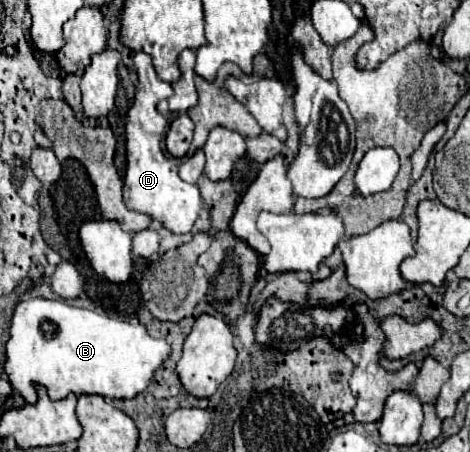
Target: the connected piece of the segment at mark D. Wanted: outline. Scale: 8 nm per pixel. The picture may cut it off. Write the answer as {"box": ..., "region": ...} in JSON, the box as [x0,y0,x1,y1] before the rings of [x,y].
{"box":[123,51,203,235],"region":[[[143,51],[135,53],[133,63],[139,73],[139,85],[135,93],[135,101],[127,113],[125,125],[126,138],[126,173],[123,183],[123,199],[127,209],[139,211],[149,215],[151,219],[157,219],[163,223],[165,229],[169,229],[175,235],[189,233],[203,203],[197,185],[181,181],[177,175],[177,163],[167,159],[161,149],[161,139],[167,127],[167,119],[157,111],[159,99],[171,97],[173,89],[167,81],[161,81],[153,69],[151,57]]]}

